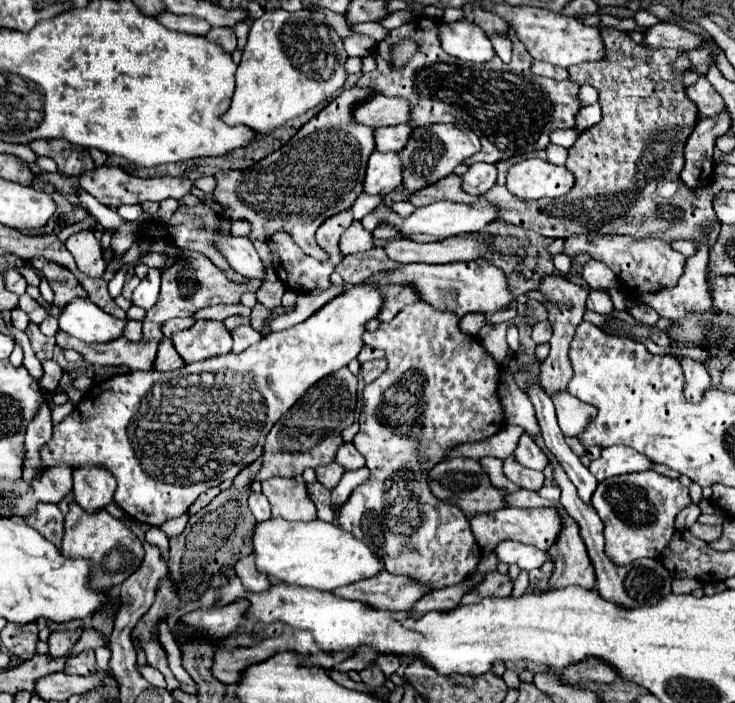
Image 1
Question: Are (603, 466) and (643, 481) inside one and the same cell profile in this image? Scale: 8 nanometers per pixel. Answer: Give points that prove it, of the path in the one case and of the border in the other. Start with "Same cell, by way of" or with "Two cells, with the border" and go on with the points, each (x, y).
Two cells, with the border (598, 481), (603, 481), (623, 474), (632, 474), (652, 470)

